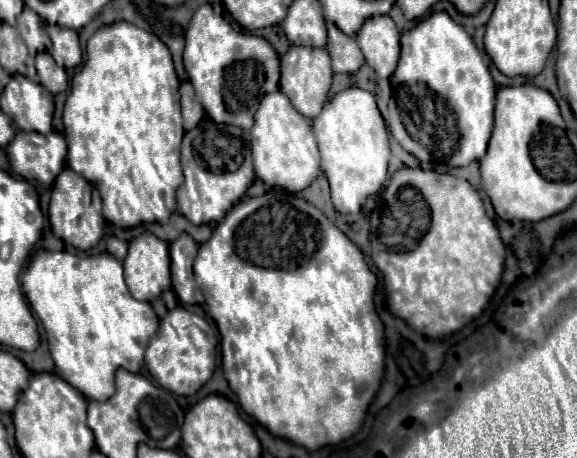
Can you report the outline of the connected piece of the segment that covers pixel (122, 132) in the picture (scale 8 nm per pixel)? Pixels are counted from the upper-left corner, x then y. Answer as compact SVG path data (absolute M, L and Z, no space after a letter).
M115 22L109 26L101 26L87 42L87 62L83 64L81 72L77 72L73 76L71 82L71 94L65 102L65 112L63 112L63 124L65 124L65 139L69 144L69 154L67 154L66 162L69 168L75 172L79 172L85 180L89 180L91 184L95 184L95 188L99 190L101 198L103 198L103 216L115 226L119 228L133 228L137 224L151 224L151 222L159 222L165 224L171 216L171 212L175 210L175 194L177 188L183 184L183 172L181 172L181 138L183 138L183 120L181 120L181 106L179 106L179 78L175 74L173 68L173 60L171 60L171 52L169 48L151 32L129 24L129 22Z

